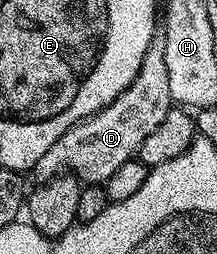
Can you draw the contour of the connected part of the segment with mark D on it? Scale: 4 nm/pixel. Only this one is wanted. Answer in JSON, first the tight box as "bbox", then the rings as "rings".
{"bbox":[33,39,172,186],"rings":[[[156,39],[145,51],[145,59],[141,61],[133,83],[129,83],[129,87],[125,87],[125,91],[121,91],[113,103],[69,127],[69,131],[65,131],[65,135],[61,135],[61,139],[57,139],[57,143],[53,143],[53,147],[49,147],[41,159],[37,159],[33,170],[34,180],[42,183],[66,171],[87,185],[102,186],[111,178],[113,171],[121,167],[121,163],[132,160],[138,154],[141,143],[145,143],[145,139],[161,124],[161,119],[165,119],[172,107],[165,47],[162,40]]]}

